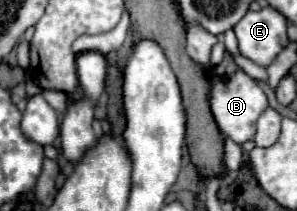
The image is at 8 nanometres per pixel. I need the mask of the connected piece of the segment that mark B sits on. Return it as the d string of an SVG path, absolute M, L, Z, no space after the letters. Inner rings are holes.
M226 53L222 63L212 67L210 75L212 75L212 79L210 79L210 109L212 109L212 115L214 115L220 131L236 143L244 143L244 141L252 139L254 129L256 129L256 119L268 107L268 99L266 99L264 91L258 87L258 83L254 79L250 79L246 75L244 69L240 69L236 65L236 61L230 53Z

